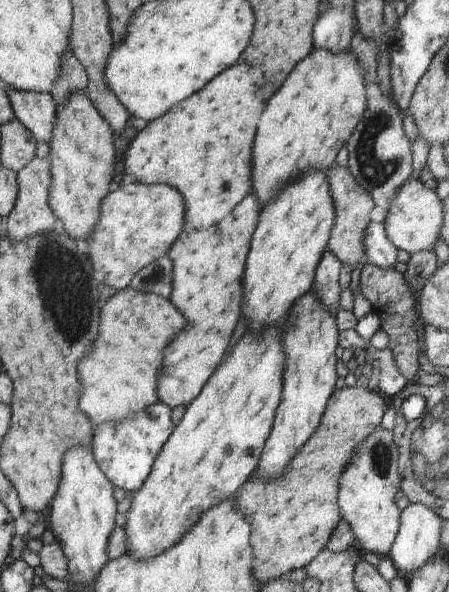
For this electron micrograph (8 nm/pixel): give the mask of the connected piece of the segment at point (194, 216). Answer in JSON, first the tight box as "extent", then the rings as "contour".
{"extent":[123,63,265,233],"contour":[[[237,63],[229,67],[229,71],[217,75],[211,83],[206,83],[201,91],[197,91],[189,99],[173,105],[165,115],[150,121],[143,130],[138,131],[125,151],[123,169],[125,173],[133,175],[138,184],[147,186],[153,183],[167,183],[181,191],[185,199],[183,232],[191,233],[217,225],[249,193],[251,189],[249,163],[251,163],[253,135],[255,135],[255,125],[265,107],[265,103],[255,97],[261,85],[263,85],[263,73],[257,71],[257,67],[251,67],[247,63]]]}

